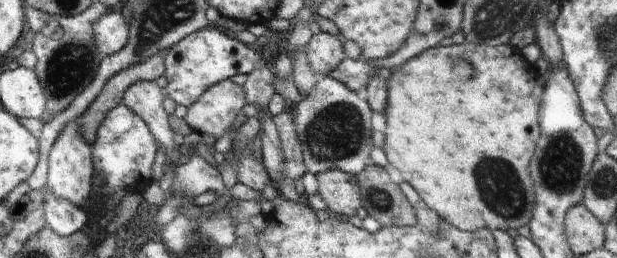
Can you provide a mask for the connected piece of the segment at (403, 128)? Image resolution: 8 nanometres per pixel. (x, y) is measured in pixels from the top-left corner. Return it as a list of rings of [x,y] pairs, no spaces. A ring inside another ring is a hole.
[[[463,42],[459,45],[448,45],[446,43],[426,49],[423,53],[413,59],[409,59],[397,68],[393,69],[387,79],[387,103],[381,119],[381,130],[384,135],[383,152],[388,160],[388,168],[397,169],[405,182],[417,190],[425,203],[436,210],[449,224],[461,231],[473,233],[479,229],[519,229],[529,225],[533,218],[533,209],[536,208],[536,186],[529,177],[529,165],[533,151],[535,151],[536,140],[540,136],[539,107],[541,107],[541,95],[543,95],[543,83],[537,77],[537,71],[533,65],[529,65],[526,59],[521,57],[521,51],[511,44],[491,46],[490,44],[471,44]],[[449,71],[447,79],[435,77],[435,73]]]

